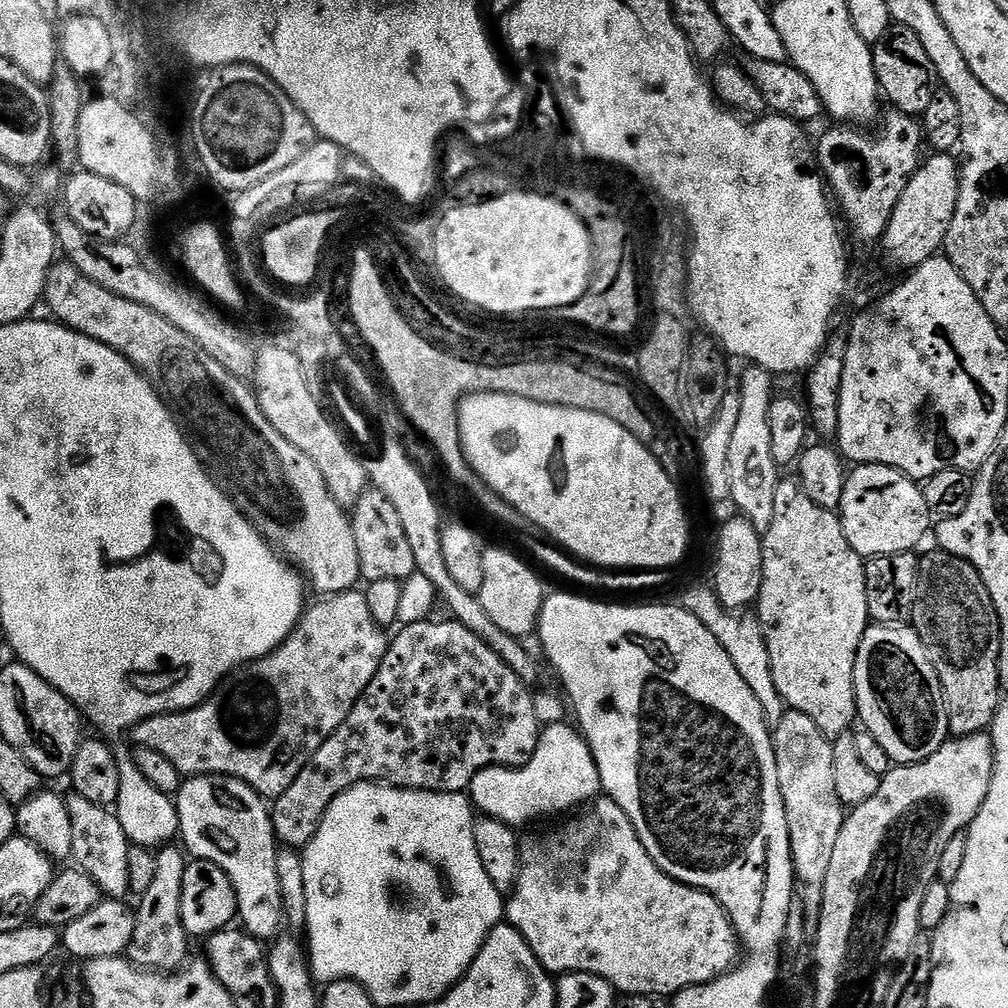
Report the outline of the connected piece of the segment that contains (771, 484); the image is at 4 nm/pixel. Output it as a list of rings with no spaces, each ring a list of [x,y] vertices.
[[[748,366],[745,369],[744,377],[738,384],[741,396],[738,426],[735,427],[730,441],[728,460],[730,500],[732,504],[736,503],[735,511],[739,515],[744,516],[758,531],[764,533],[766,530],[770,530],[770,522],[774,522],[774,494],[782,479],[781,469],[774,462],[774,453],[770,450],[770,406],[774,399],[774,391],[772,392],[774,376],[764,368]]]

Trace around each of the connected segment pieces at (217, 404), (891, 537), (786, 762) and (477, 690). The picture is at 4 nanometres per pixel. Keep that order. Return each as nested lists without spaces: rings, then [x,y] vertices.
[[[61,259],[59,262],[53,264],[51,270],[49,270],[48,277],[45,280],[43,303],[46,305],[46,308],[48,304],[49,310],[53,312],[51,315],[55,317],[59,323],[63,324],[64,327],[73,328],[73,330],[80,332],[83,336],[94,338],[98,342],[110,346],[118,354],[125,356],[135,368],[148,377],[148,381],[151,382],[152,387],[156,389],[157,393],[159,393],[177,413],[179,413],[182,420],[182,415],[184,415],[185,421],[183,420],[183,423],[186,425],[186,428],[186,423],[188,423],[189,428],[187,428],[187,431],[191,433],[193,437],[196,435],[197,438],[204,443],[202,446],[199,445],[198,455],[201,461],[206,465],[208,475],[211,476],[218,487],[236,503],[236,509],[260,531],[261,536],[276,549],[277,553],[283,556],[285,561],[291,564],[293,569],[299,572],[307,583],[308,580],[312,583],[314,591],[320,592],[316,594],[319,594],[321,597],[336,596],[340,592],[353,591],[353,589],[361,583],[360,567],[358,566],[358,545],[354,542],[354,530],[352,529],[352,521],[349,513],[330,494],[330,490],[326,486],[326,478],[322,478],[322,470],[318,470],[318,466],[314,466],[314,462],[310,462],[310,458],[306,458],[306,454],[302,454],[302,450],[298,450],[298,446],[290,446],[290,442],[286,442],[286,438],[282,438],[282,434],[278,434],[278,430],[274,430],[274,426],[270,426],[266,414],[262,414],[260,404],[256,400],[255,391],[253,391],[243,379],[236,377],[229,370],[226,370],[226,366],[222,366],[221,362],[216,362],[210,354],[206,354],[206,350],[202,350],[202,346],[198,341],[196,341],[193,336],[189,336],[184,329],[174,326],[162,314],[158,314],[154,310],[150,310],[138,302],[130,302],[126,298],[122,298],[118,294],[114,294],[110,290],[98,286],[98,282],[90,282],[90,278],[86,278],[86,274],[79,272],[69,260]]]
[[[881,464],[853,467],[847,477],[838,515],[846,542],[850,542],[852,549],[865,558],[919,549],[924,535],[930,532],[930,517],[923,487],[897,468]]]
[[[785,711],[782,722],[772,732],[772,749],[778,762],[778,786],[782,786],[782,802],[786,806],[786,826],[790,830],[792,865],[796,871],[797,885],[804,888],[805,926],[815,930],[820,925],[820,911],[824,901],[826,870],[834,855],[834,845],[846,815],[846,805],[838,798],[834,782],[833,741],[814,726],[806,714]]]
[[[429,618],[417,624],[403,625],[399,629],[401,632],[397,636],[391,637],[388,653],[378,670],[378,674],[374,674],[370,686],[366,686],[366,690],[350,710],[346,722],[342,722],[342,726],[338,726],[338,730],[334,730],[334,734],[330,734],[330,738],[326,738],[326,742],[322,742],[322,746],[310,758],[310,762],[306,762],[306,766],[298,774],[298,778],[294,778],[290,790],[275,797],[270,808],[272,829],[276,831],[276,839],[283,847],[297,850],[307,848],[308,843],[314,838],[326,810],[331,806],[332,800],[338,798],[338,794],[350,790],[355,784],[375,782],[394,788],[413,788],[415,792],[464,792],[471,789],[472,780],[482,770],[487,768],[520,768],[522,765],[528,764],[530,758],[534,758],[534,750],[540,741],[542,725],[536,713],[536,701],[530,688],[519,680],[518,675],[514,674],[506,662],[477,634],[471,633],[466,626],[457,623],[452,618],[436,619]]]

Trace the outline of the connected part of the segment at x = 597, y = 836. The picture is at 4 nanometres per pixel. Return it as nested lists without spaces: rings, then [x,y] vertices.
[[[597,798],[568,819],[572,818],[573,820],[566,821],[561,828],[552,828],[549,832],[536,832],[533,836],[523,837],[520,840],[520,877],[516,879],[516,887],[512,889],[506,900],[507,923],[512,924],[518,930],[518,934],[522,934],[522,938],[526,938],[530,950],[534,950],[538,962],[549,974],[585,972],[610,982],[610,986],[615,988],[617,993],[625,996],[671,998],[682,990],[699,984],[708,984],[717,976],[723,976],[725,972],[732,971],[738,960],[736,955],[739,953],[741,955],[742,945],[736,939],[736,932],[732,929],[728,914],[710,894],[697,888],[691,888],[688,884],[680,884],[660,869],[658,862],[654,862],[654,858],[650,858],[650,854],[646,854],[630,818],[626,818],[626,814],[622,810],[622,806],[618,806],[618,802],[607,798]]]

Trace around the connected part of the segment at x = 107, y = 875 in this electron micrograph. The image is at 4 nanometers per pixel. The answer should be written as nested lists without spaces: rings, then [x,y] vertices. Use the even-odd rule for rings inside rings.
[[[72,794],[67,797],[70,810],[70,826],[74,837],[72,860],[94,882],[98,882],[101,893],[113,900],[124,900],[129,895],[130,873],[126,871],[126,858],[130,858],[130,841],[122,822],[118,822],[111,807],[90,802],[87,798]]]

